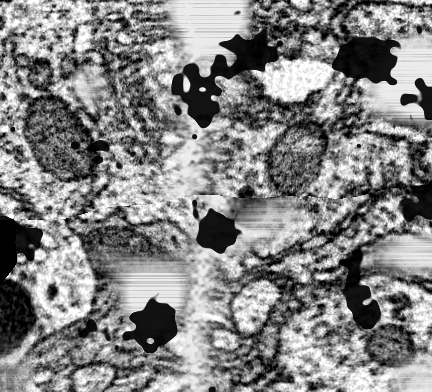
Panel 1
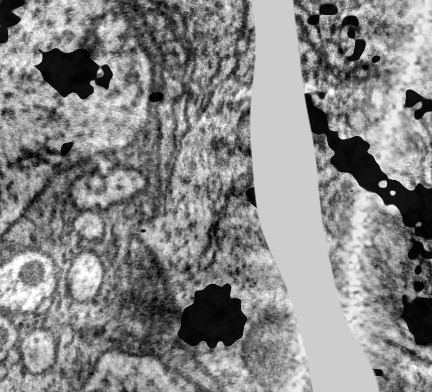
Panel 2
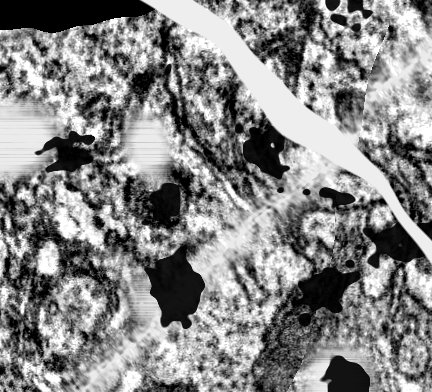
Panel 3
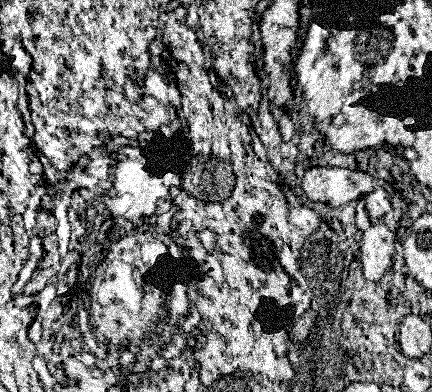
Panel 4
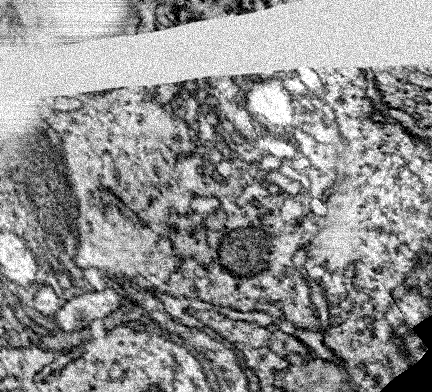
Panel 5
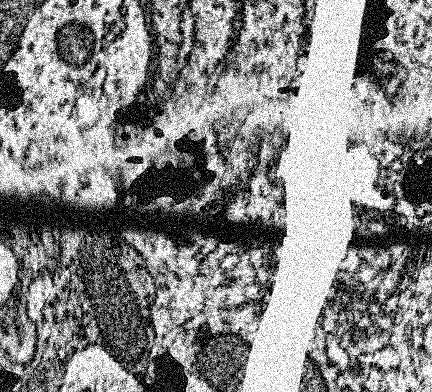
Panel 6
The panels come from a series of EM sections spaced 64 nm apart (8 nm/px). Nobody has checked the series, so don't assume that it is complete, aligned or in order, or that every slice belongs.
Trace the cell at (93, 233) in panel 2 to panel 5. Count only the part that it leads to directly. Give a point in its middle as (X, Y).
(48, 304)

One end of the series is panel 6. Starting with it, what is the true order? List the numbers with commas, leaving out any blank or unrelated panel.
6, 1, 4, 3, 5, 2

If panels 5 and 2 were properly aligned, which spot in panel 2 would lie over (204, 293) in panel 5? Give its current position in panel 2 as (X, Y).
(206, 123)

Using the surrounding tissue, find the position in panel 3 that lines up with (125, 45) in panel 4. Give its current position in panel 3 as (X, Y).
(85, 68)

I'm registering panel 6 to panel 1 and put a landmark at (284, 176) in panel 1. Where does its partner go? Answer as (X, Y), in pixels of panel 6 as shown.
(226, 144)

